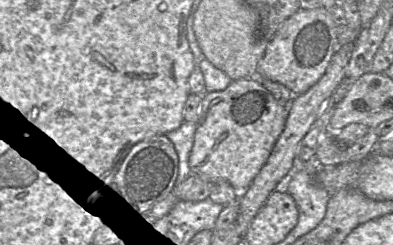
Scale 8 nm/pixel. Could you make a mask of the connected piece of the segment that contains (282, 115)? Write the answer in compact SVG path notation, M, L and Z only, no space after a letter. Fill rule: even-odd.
M255 79L234 80L222 91L206 92L189 156L191 174L211 183L226 181L239 192L246 190L268 160L288 114L289 106L280 104Z

